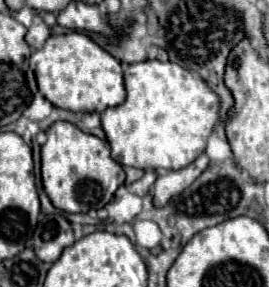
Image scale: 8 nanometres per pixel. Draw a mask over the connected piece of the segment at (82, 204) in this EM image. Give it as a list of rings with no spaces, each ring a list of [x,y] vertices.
[[[66,121],[54,123],[46,135],[48,141],[42,145],[42,185],[52,205],[66,213],[102,209],[126,177],[122,165],[110,157],[108,143]]]

